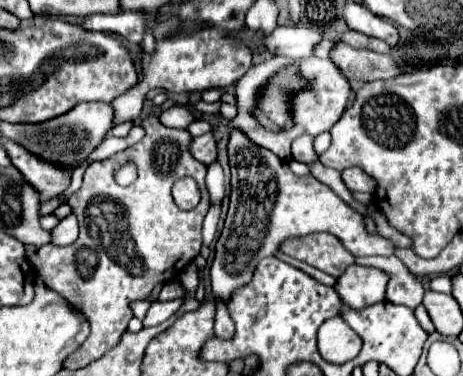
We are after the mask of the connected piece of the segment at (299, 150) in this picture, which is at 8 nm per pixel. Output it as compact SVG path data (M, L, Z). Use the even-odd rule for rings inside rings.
M298 137L294 143L292 143L292 157L300 163L306 163L306 165L312 165L314 161L318 161L318 155L314 151L314 139L312 137Z

